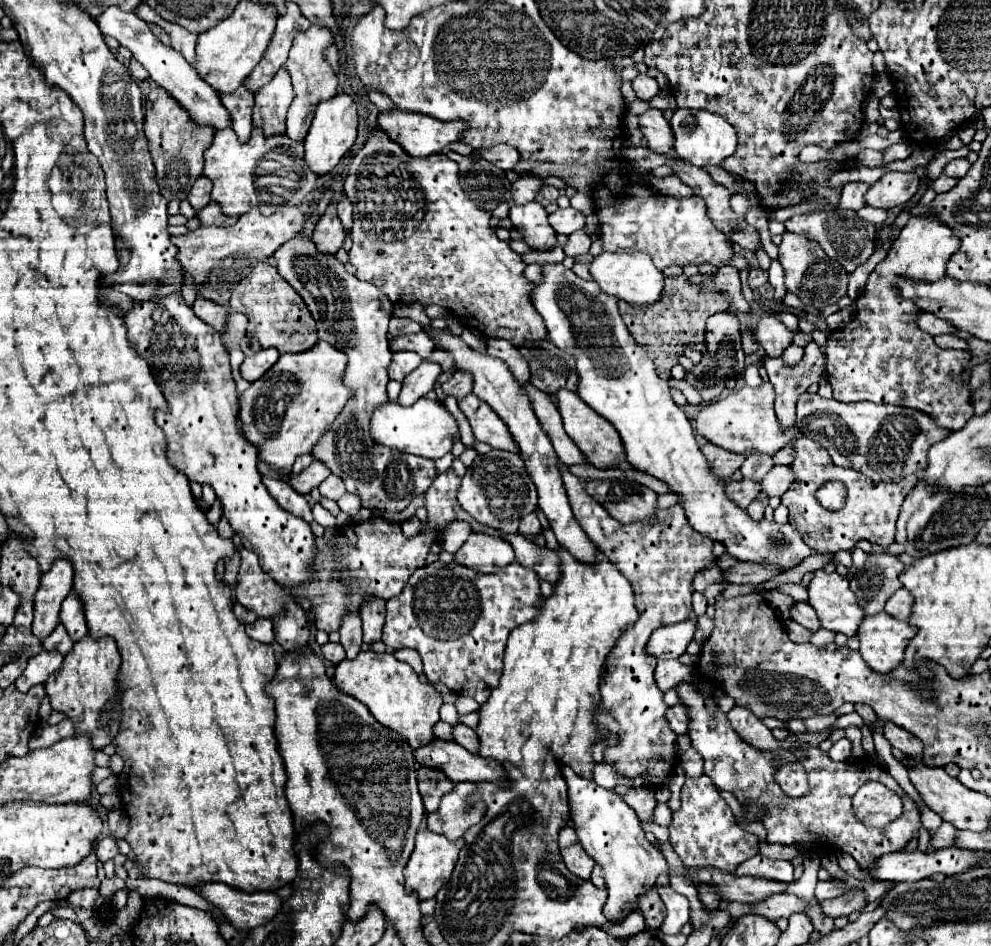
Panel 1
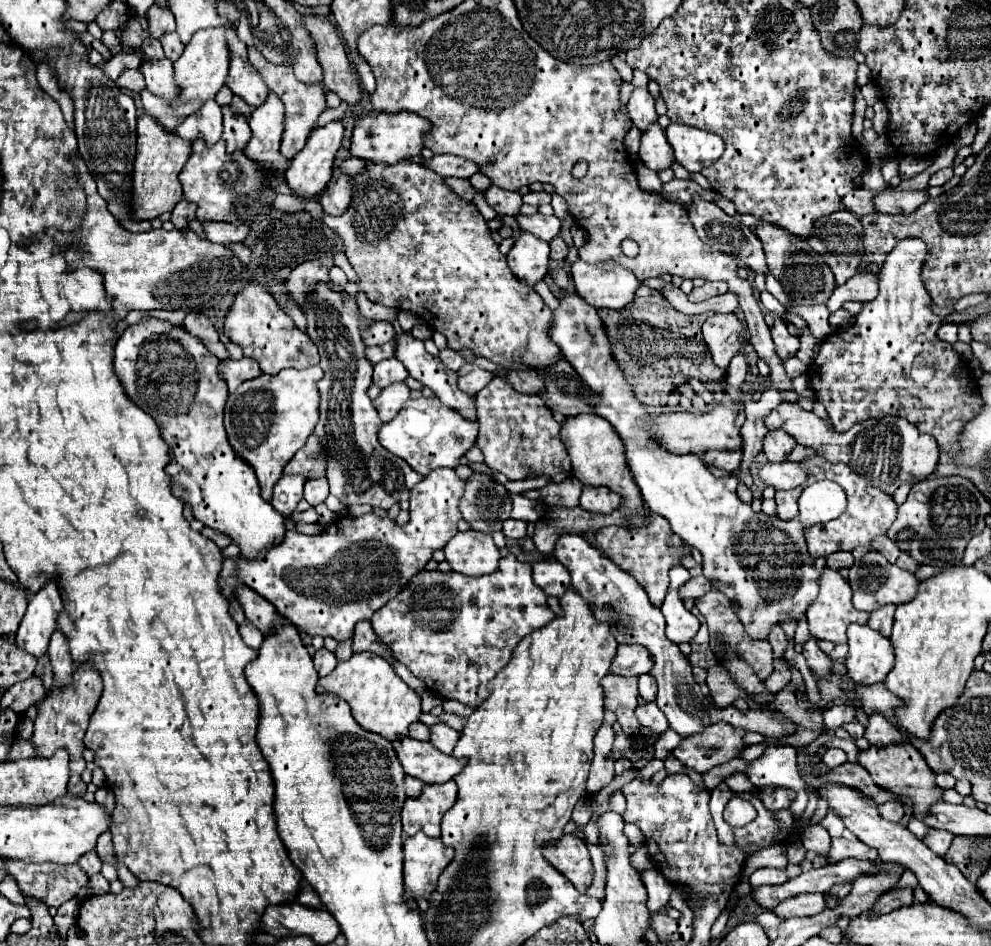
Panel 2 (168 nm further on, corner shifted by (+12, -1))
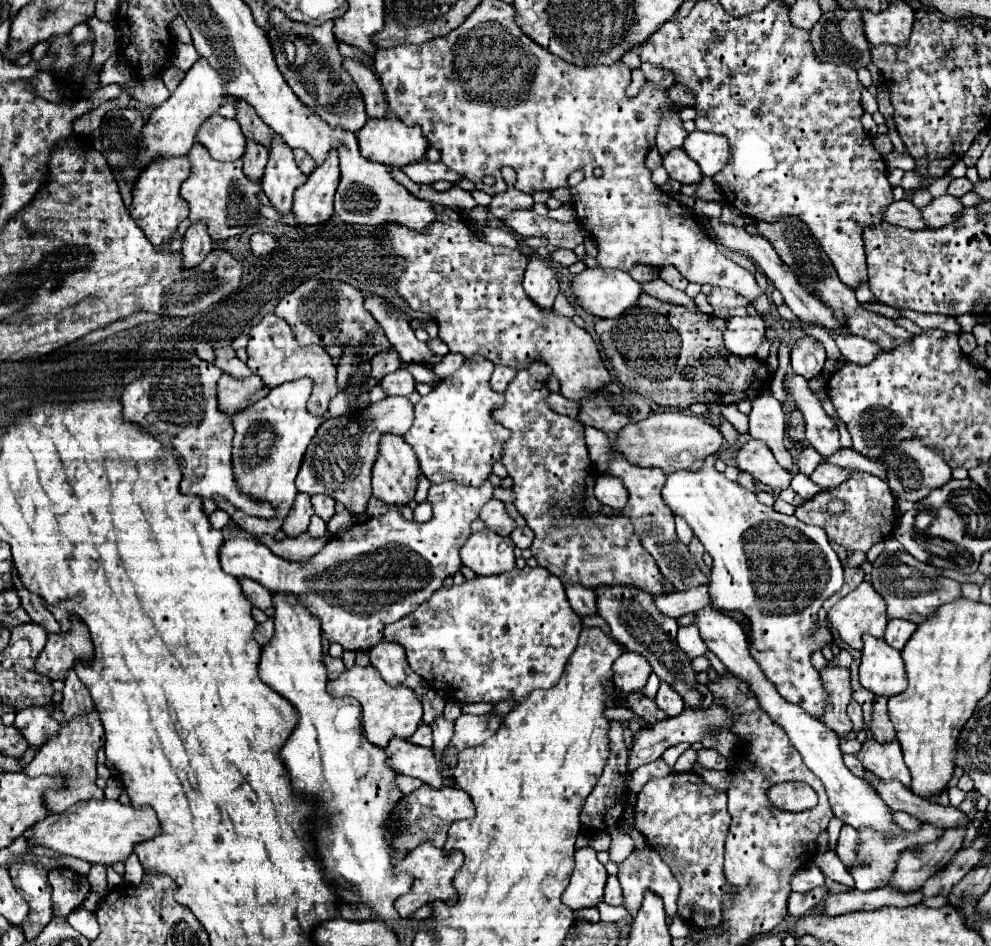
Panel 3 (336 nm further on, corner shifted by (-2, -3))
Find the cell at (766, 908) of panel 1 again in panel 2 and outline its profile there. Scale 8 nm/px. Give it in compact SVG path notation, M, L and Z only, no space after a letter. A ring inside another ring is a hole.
M798 894L798 896L786 898L780 904L776 904L772 912L780 920L794 918L794 916L814 916L826 908L824 900L826 900L824 894Z

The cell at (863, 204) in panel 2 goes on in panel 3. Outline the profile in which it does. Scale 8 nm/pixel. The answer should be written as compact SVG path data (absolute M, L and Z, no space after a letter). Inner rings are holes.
M908 200L892 202L888 206L888 210L884 212L884 222L894 224L894 226L902 226L902 228L910 228L910 230L928 228L928 224L922 218L922 212Z

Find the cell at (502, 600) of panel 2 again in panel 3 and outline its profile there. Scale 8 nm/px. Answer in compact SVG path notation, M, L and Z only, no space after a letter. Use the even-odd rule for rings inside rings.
M536 566L536 568L514 568L512 572L506 572L506 574L498 574L498 576L486 576L486 578L476 578L476 580L470 580L470 582L464 582L462 586L450 586L450 588L444 588L438 590L436 594L432 594L432 598L422 604L418 610L414 610L412 614L400 618L398 622L394 624L388 624L386 630L384 630L384 638L388 642L396 642L400 644L404 650L406 650L406 658L408 658L408 664L410 668L422 676L432 690L438 690L442 696L446 698L454 698L462 704L468 704L468 702L500 702L500 700L524 700L526 694L530 694L532 690L548 690L552 686L556 686L556 682L560 680L562 672L564 672L564 666L568 662L568 658L572 656L574 648L576 648L576 642L578 642L578 636L580 636L580 630L582 630L582 620L580 616L570 608L570 602L566 598L566 592L564 592L564 584L560 582L560 578L556 578L554 574L550 574L546 568L542 566Z

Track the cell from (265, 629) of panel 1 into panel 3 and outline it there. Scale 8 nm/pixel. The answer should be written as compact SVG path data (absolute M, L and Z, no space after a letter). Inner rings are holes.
M268 620L268 622L264 622L264 624L258 624L256 630L254 630L254 638L258 640L260 646L264 646L264 644L272 638L272 634L274 634L274 624L272 624L272 620Z

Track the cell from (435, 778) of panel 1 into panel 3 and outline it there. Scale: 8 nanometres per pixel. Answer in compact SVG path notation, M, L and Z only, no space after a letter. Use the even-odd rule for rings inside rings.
M402 774L394 778L394 784L398 786L398 790L400 790L402 794L412 794L416 788L422 786L422 782L420 782L418 778L408 778L408 776L402 776Z

